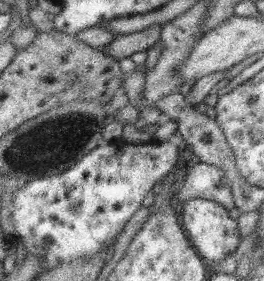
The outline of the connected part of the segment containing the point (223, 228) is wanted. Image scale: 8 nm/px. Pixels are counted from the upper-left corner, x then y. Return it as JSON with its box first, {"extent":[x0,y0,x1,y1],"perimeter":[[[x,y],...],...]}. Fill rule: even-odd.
{"extent":[181,198,240,262],"perimeter":[[[189,198],[182,206],[181,225],[195,250],[208,262],[217,262],[229,256],[240,242],[237,220],[227,215],[227,209],[205,198]]]}

